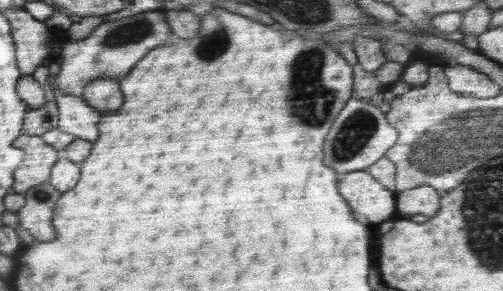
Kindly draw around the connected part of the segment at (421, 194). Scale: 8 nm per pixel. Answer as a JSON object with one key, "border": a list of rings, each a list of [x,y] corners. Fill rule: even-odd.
{"border":[[[421,185],[396,194],[396,211],[409,218],[414,214],[435,216],[440,208],[440,193],[436,188]]]}

